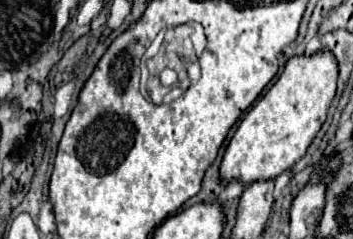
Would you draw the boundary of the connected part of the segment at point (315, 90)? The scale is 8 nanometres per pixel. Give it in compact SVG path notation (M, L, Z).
M327 49L315 55L291 57L275 85L239 123L221 161L221 179L253 183L275 179L279 173L291 169L305 155L313 137L325 123L327 109L335 97L337 73L337 59Z

